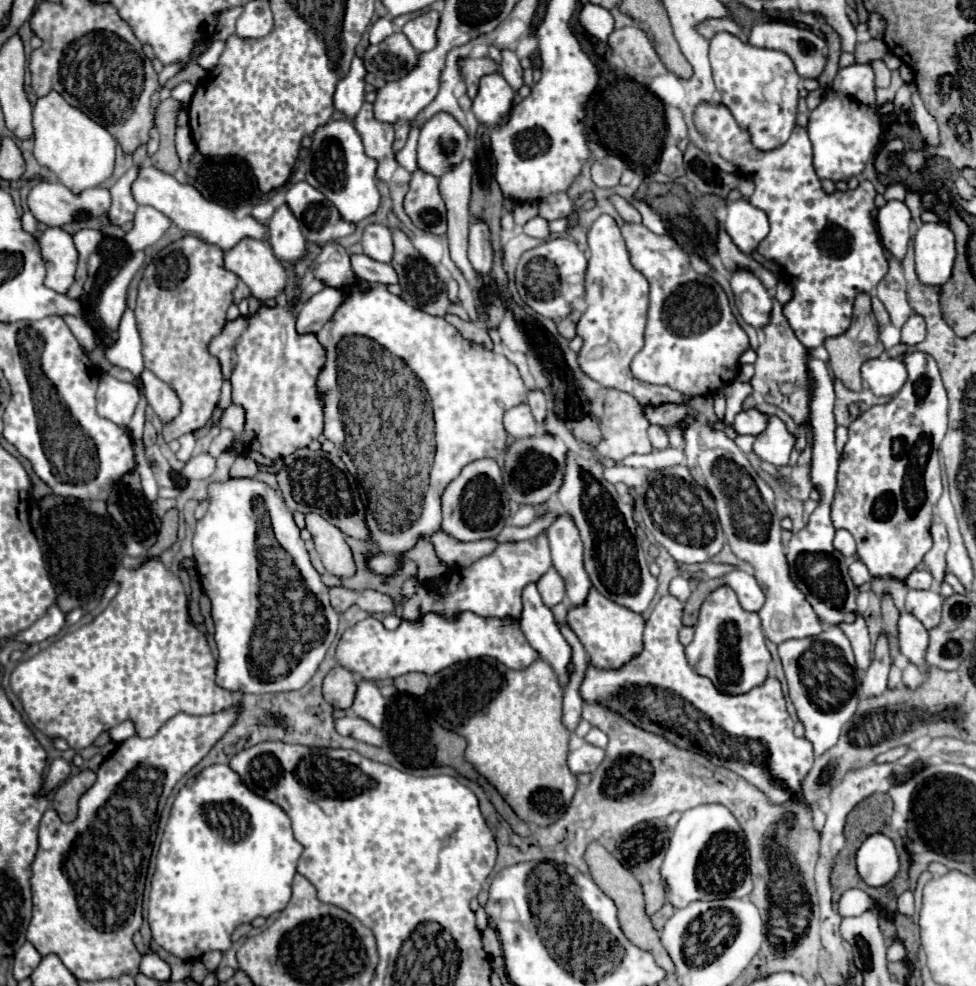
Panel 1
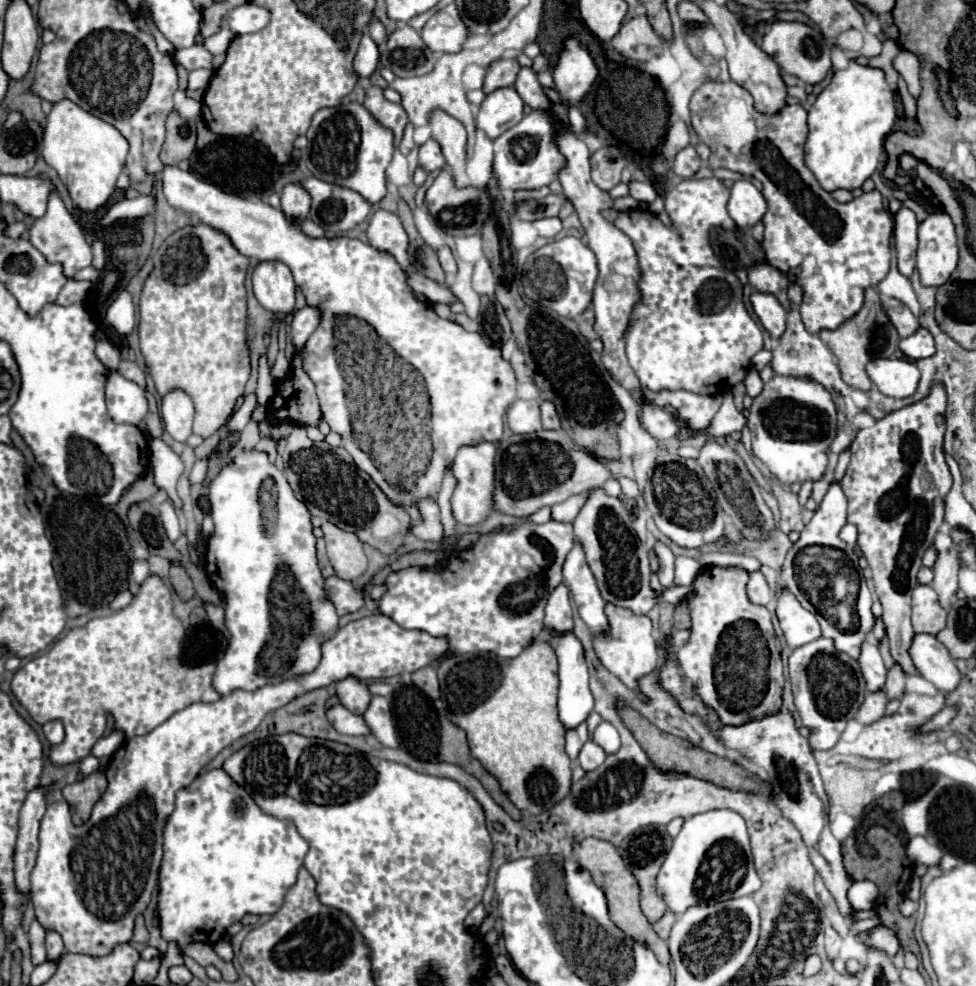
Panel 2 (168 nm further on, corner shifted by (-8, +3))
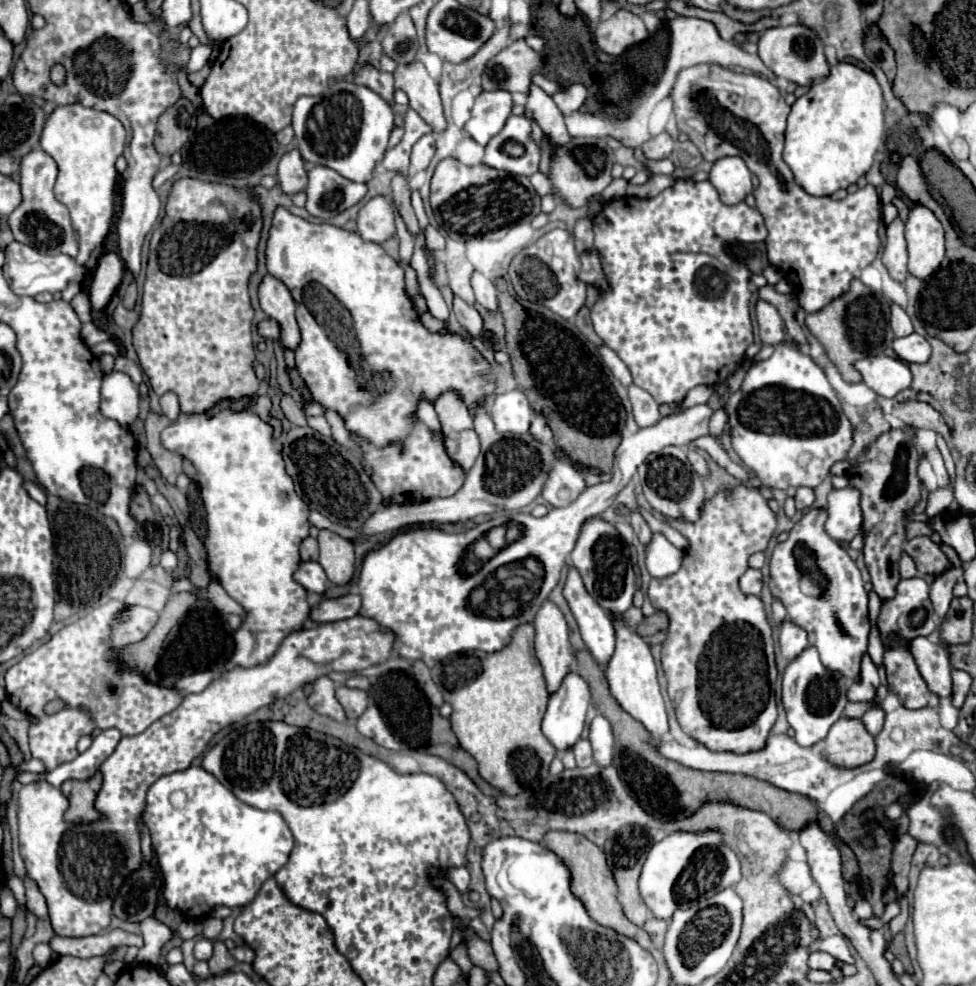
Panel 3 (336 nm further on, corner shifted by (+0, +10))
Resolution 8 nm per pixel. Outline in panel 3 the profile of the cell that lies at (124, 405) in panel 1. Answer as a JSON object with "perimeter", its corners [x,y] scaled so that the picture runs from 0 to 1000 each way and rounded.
{"perimeter":[[[107,379],[102,416],[109,424],[133,432],[141,424],[141,391],[129,379]]]}

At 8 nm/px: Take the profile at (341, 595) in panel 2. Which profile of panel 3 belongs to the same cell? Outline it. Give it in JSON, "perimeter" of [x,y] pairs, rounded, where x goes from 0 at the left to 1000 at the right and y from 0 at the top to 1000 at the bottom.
{"perimeter":[[[307,570],[305,578],[301,580],[301,588],[311,594],[316,600],[322,602],[332,602],[334,598],[334,582],[326,570]]]}

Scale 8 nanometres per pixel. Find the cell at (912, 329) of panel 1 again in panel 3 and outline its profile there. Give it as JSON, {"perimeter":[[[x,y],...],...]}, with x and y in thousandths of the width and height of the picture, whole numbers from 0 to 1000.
{"perimeter":[[[932,339],[926,343],[918,343],[914,349],[918,361],[928,369],[947,369],[953,363],[953,349],[943,339]]]}

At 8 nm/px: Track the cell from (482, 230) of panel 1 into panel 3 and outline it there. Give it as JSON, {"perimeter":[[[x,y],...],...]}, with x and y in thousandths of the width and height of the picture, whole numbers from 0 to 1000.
{"perimeter":[[[488,276],[484,280],[484,292],[488,298],[488,306],[494,308],[500,314],[510,314],[510,302],[508,302],[508,290],[504,288],[504,284],[500,284],[496,278]]]}

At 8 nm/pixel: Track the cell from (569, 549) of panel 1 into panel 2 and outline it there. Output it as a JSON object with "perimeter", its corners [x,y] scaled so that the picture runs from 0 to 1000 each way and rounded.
{"perimeter":[[[588,549],[586,559],[580,563],[578,569],[578,589],[584,593],[586,608],[592,616],[592,622],[596,630],[605,636],[607,642],[615,642],[623,636],[621,624],[619,624],[619,614],[621,610],[617,608],[611,587],[607,579],[602,577],[598,557],[592,549]]]}

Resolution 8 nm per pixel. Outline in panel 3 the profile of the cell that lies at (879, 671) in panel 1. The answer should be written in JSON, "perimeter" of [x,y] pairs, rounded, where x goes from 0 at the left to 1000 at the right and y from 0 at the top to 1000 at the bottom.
{"perimeter":[[[861,728],[840,755],[842,769],[857,779],[875,781],[893,773],[898,765],[895,748],[887,742],[881,730]]]}

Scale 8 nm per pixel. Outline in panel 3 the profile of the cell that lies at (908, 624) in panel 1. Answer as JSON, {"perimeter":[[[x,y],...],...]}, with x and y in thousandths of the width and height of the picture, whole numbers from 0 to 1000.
{"perimeter":[[[939,647],[934,651],[932,661],[939,669],[939,675],[945,688],[951,694],[951,700],[963,708],[975,706],[975,675],[971,669],[971,661],[965,653],[957,653],[953,647]]]}

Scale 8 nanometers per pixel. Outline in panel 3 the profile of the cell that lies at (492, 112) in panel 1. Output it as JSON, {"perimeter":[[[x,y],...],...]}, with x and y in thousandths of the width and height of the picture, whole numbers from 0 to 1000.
{"perimeter":[[[518,91],[494,93],[486,103],[484,118],[475,126],[475,132],[492,148],[498,148],[502,140],[516,130],[523,116],[525,116],[525,97]]]}

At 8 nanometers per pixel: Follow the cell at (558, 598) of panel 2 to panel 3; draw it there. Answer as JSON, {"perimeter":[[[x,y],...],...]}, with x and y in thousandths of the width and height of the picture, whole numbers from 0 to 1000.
{"perimeter":[[[559,609],[547,627],[547,637],[549,665],[557,677],[561,704],[568,704],[588,673],[588,661],[582,651],[582,635],[570,613]]]}

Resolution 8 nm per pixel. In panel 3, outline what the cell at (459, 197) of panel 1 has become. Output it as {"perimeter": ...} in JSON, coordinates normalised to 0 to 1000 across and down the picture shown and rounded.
{"perimeter":[[[430,61],[410,65],[404,73],[404,87],[418,95],[420,110],[424,110],[443,130],[447,132],[457,130],[449,85],[439,77]]]}

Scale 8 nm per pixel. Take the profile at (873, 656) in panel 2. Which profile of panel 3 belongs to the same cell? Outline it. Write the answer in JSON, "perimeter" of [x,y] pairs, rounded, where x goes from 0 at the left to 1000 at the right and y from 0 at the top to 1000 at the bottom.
{"perimeter":[[[889,663],[885,665],[881,686],[883,686],[883,690],[875,692],[869,698],[869,710],[871,712],[891,712],[895,718],[900,718],[902,714],[895,714],[895,708],[898,708],[898,700],[902,696],[902,688],[900,688],[900,680],[893,673],[893,669],[891,669]]]}

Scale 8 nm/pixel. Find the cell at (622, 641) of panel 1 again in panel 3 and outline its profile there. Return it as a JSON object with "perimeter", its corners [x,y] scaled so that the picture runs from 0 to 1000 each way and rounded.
{"perimeter":[[[629,631],[629,635],[631,635],[631,659],[627,663],[627,671],[623,671],[621,675],[625,702],[631,708],[631,712],[666,742],[668,751],[676,753],[678,746],[684,744],[684,728],[682,728],[680,708],[676,704],[676,696],[672,690],[672,673],[666,655],[639,631]]]}

